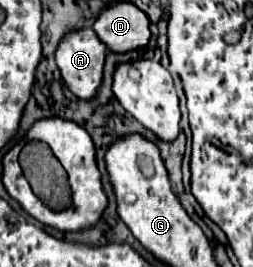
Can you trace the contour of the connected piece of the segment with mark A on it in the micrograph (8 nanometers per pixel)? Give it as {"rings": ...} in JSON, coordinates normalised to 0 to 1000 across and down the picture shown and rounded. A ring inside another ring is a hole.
{"rings":[[[316,109],[245,146],[245,161],[221,184],[221,236],[237,251],[245,296],[269,318],[269,333],[324,378],[364,378],[403,318],[403,273],[411,273],[411,221],[419,221],[419,169],[387,146],[387,131],[364,109]]]}

